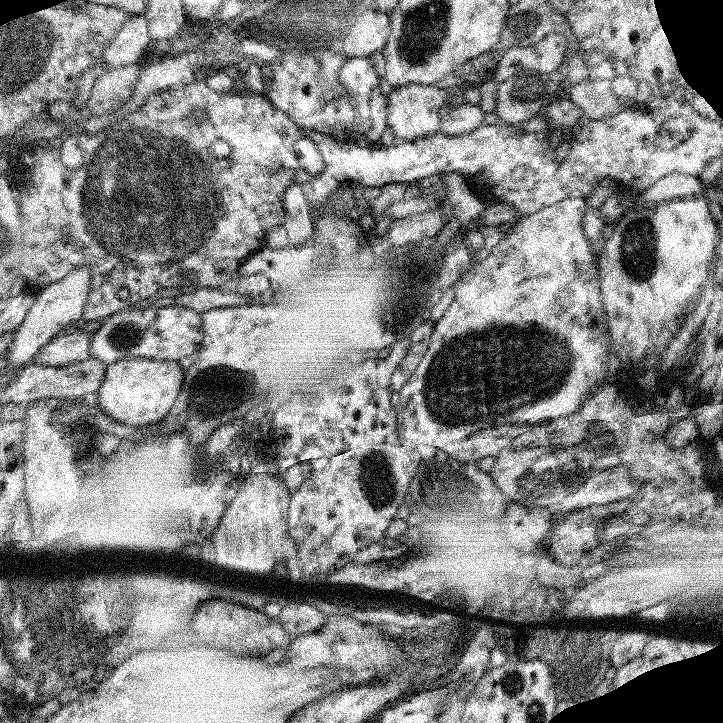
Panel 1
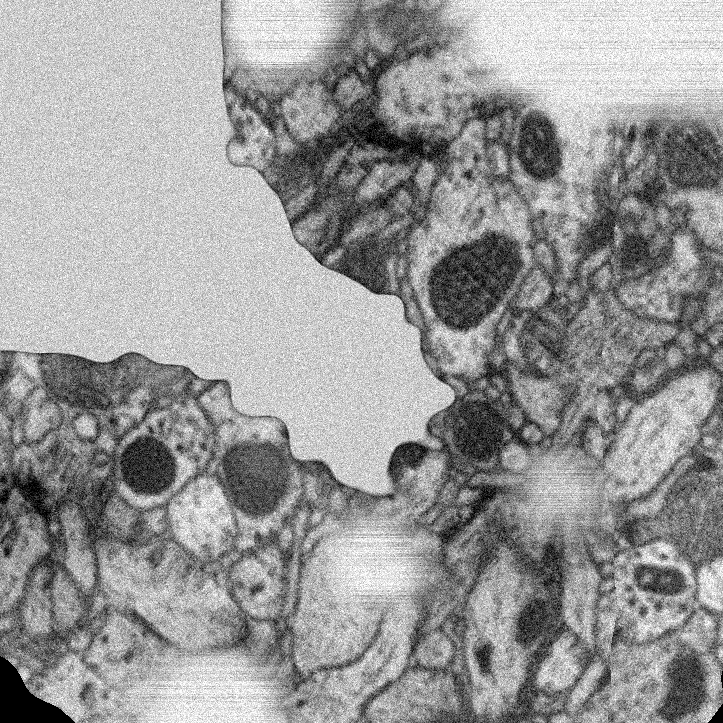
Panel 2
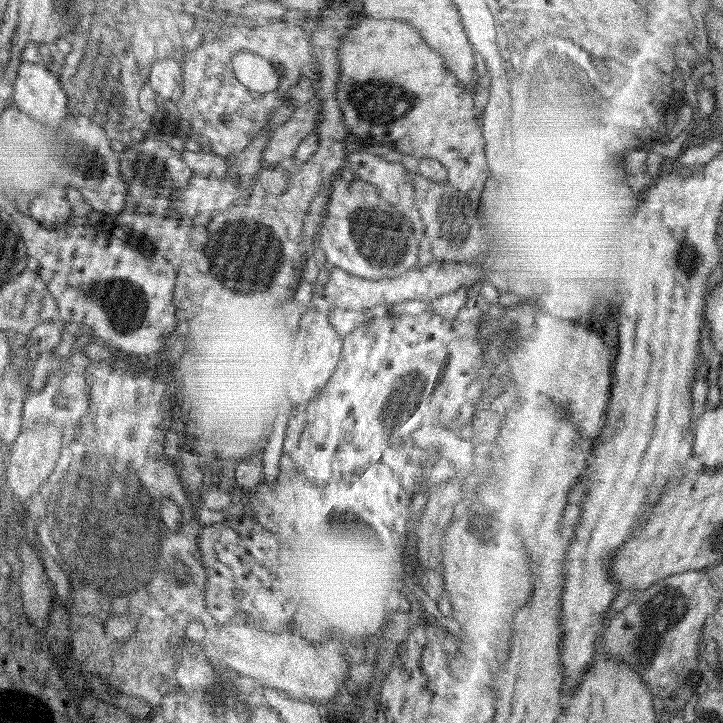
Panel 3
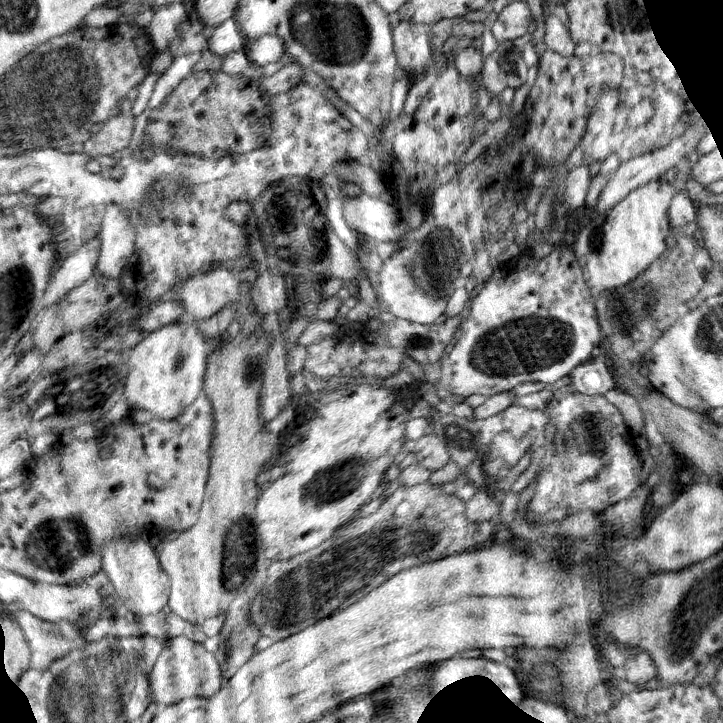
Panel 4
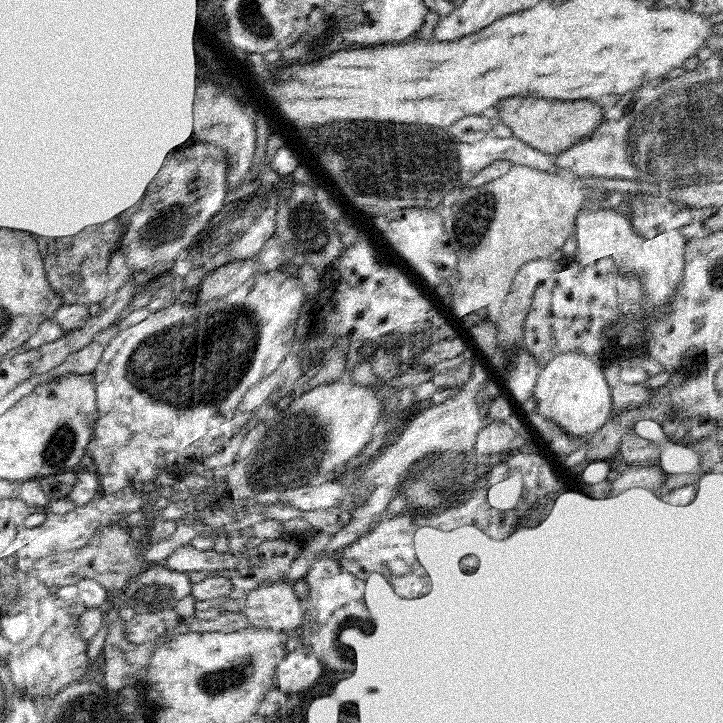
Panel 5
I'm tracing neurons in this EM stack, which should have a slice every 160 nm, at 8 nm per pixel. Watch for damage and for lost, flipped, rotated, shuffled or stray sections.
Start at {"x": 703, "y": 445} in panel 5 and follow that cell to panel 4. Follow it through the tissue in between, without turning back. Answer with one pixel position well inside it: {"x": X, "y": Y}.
{"x": 97, "y": 297}

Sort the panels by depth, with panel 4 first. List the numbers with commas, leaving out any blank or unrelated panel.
4, 5, 1, 2, 3

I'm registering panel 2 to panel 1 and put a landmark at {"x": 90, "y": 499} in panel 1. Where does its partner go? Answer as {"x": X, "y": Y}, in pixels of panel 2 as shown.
{"x": 221, "y": 606}

